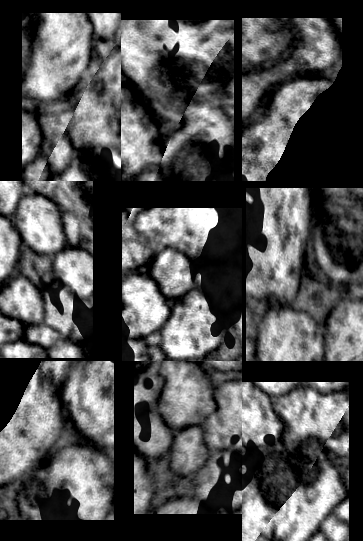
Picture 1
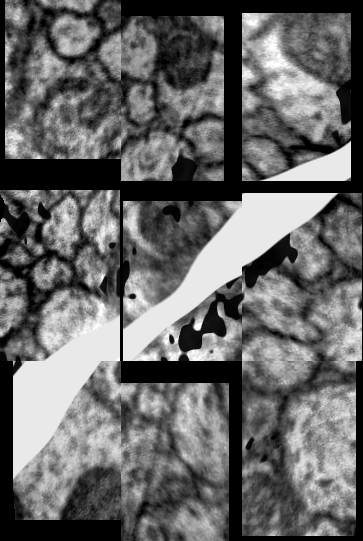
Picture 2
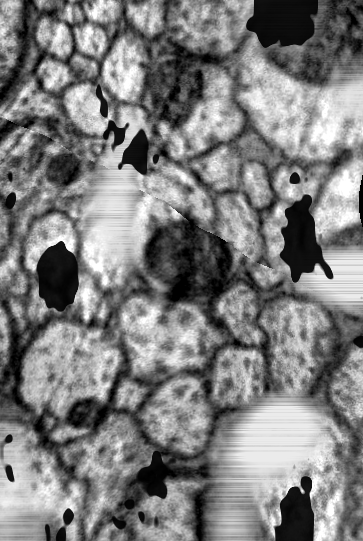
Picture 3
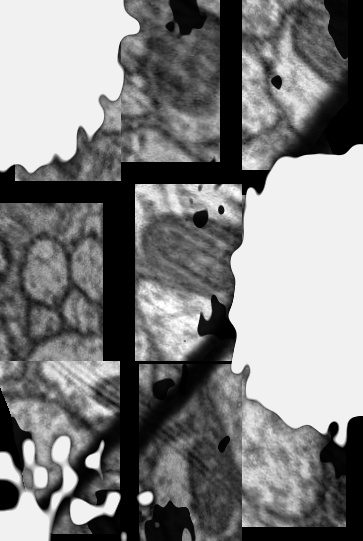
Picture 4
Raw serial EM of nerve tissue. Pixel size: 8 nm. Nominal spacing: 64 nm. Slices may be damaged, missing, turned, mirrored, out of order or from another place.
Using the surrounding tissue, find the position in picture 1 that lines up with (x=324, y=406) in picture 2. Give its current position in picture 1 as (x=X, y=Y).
(x=265, y=270)

